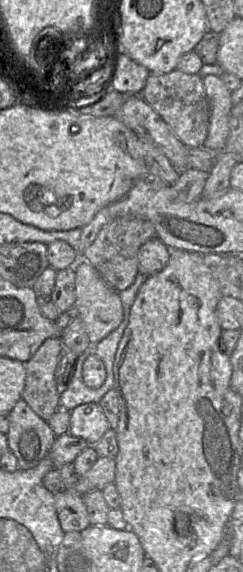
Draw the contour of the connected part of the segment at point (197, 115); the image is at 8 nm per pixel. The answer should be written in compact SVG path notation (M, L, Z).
M177 69L166 74L150 74L141 96L161 115L183 144L192 148L203 146L209 130L210 104L200 74L187 74Z

